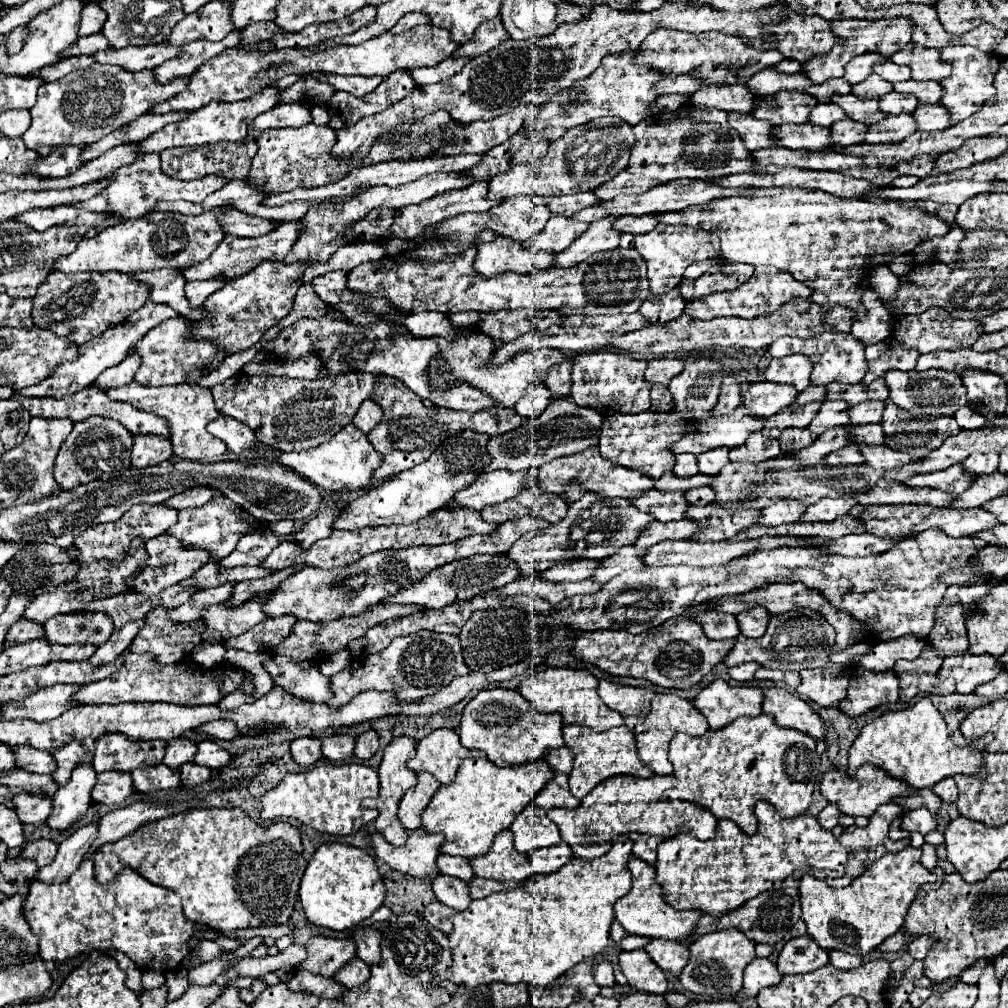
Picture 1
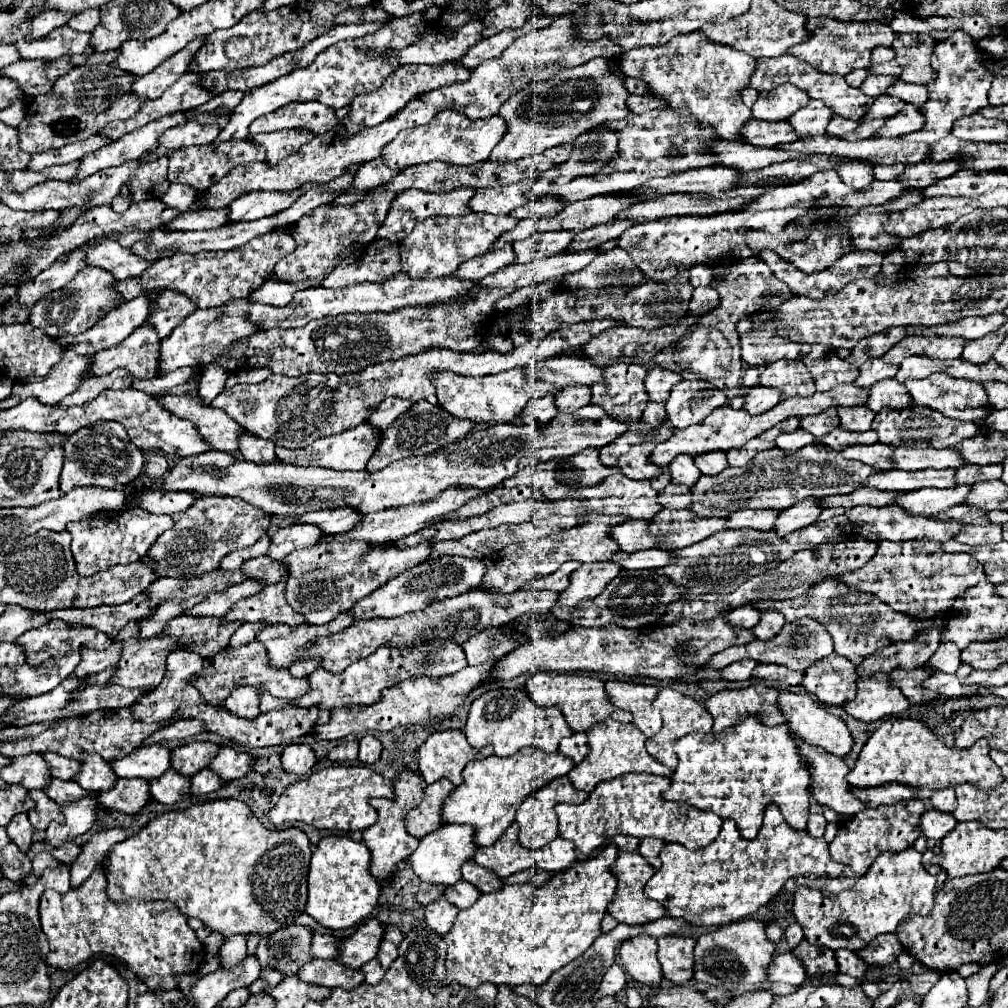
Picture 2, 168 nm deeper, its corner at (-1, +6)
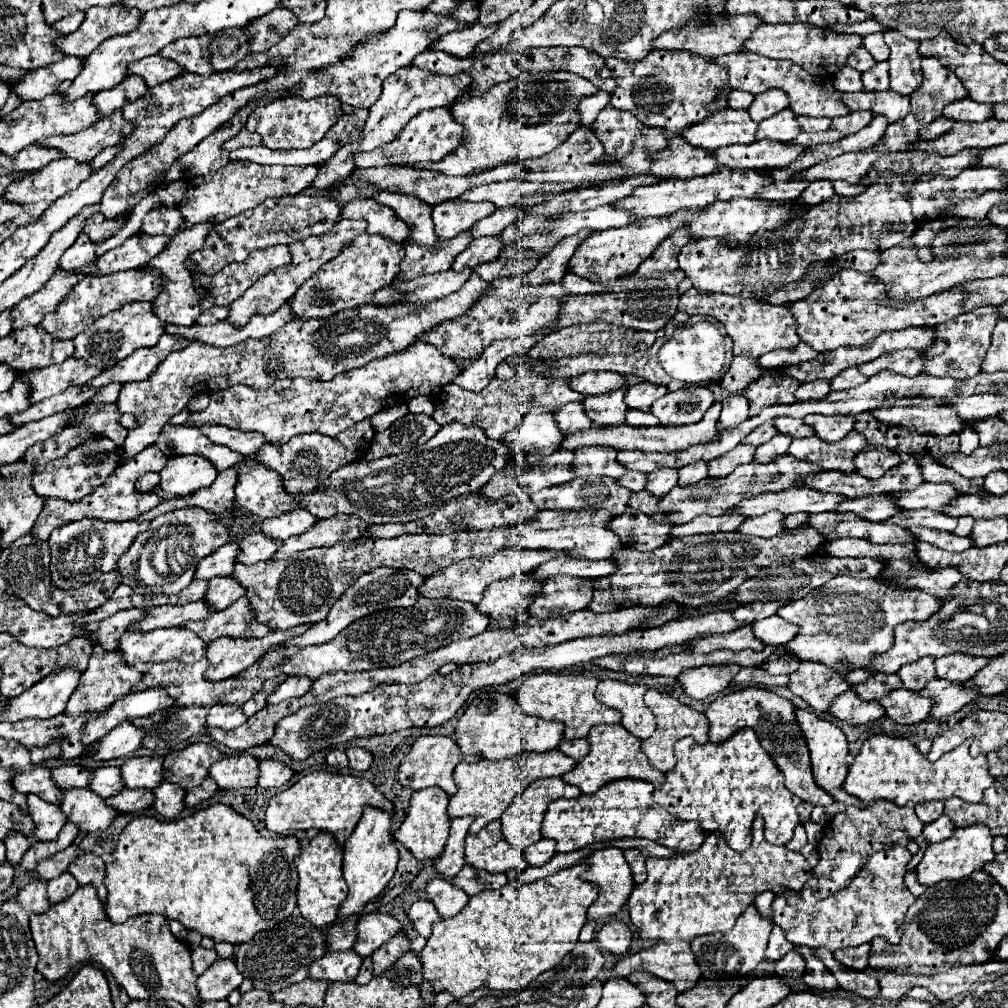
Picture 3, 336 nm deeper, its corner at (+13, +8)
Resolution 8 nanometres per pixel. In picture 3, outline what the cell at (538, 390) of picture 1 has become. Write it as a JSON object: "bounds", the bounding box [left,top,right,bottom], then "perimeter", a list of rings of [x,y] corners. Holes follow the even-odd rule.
{"bounds":[505,412,563,464],"perimeter":[[[529,412],[529,416],[505,436],[511,458],[525,464],[537,464],[543,456],[557,452],[561,442],[563,436],[549,412]]]}

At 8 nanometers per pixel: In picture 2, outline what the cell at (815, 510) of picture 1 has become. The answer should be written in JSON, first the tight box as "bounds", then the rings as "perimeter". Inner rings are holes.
{"bounds":[775,498,823,536],"perimeter":[[[807,498],[807,502],[799,502],[787,510],[783,510],[779,514],[779,522],[775,522],[775,530],[785,536],[793,530],[799,530],[803,526],[809,526],[813,524],[819,514],[823,512],[823,506],[819,506],[819,500],[817,498]]]}

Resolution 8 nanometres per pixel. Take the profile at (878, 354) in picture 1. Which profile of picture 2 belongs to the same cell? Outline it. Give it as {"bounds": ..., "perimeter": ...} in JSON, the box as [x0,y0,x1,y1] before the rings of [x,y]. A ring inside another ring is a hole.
{"bounds":[855,358,899,388],"perimeter":[[[869,358],[867,362],[863,362],[859,366],[859,378],[855,380],[855,384],[863,386],[863,388],[869,388],[879,380],[895,378],[897,370],[899,370],[899,366],[887,364],[887,362],[883,362],[883,358]]]}

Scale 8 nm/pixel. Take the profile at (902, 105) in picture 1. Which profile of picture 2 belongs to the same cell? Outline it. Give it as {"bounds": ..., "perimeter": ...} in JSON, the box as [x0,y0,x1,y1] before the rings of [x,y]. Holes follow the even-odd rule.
{"bounds":[863,94,905,122],"perimeter":[[[887,94],[877,96],[871,110],[867,112],[867,118],[863,118],[863,122],[871,120],[871,118],[891,118],[891,116],[899,114],[899,110],[903,110],[903,106],[905,106],[905,102],[895,96],[887,96]]]}

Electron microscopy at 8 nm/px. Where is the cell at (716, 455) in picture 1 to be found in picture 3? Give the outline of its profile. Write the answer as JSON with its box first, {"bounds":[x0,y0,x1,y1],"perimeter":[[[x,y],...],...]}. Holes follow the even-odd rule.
{"bounds":[679,460,707,486],"perimeter":[[[703,460],[679,468],[679,486],[693,486],[703,478],[707,478],[707,462]]]}

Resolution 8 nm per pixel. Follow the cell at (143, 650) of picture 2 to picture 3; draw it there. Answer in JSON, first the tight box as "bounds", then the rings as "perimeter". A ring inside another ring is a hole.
{"bounds":[65,648,141,716],"perimeter":[[[93,648],[89,668],[87,668],[87,672],[81,674],[81,684],[73,692],[65,714],[69,714],[69,716],[81,716],[85,712],[103,714],[107,708],[113,706],[113,702],[119,696],[127,694],[133,688],[133,684],[137,684],[137,680],[141,680],[141,674],[135,668],[129,668],[123,662],[123,658],[119,656],[119,652],[105,652],[103,648]]]}

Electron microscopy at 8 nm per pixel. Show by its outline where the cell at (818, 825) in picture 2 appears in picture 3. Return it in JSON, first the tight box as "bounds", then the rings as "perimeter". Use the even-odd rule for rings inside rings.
{"bounds":[787,824,807,852],"perimeter":[[[799,824],[799,826],[795,828],[795,836],[793,836],[793,840],[791,840],[791,842],[787,842],[787,848],[789,848],[789,850],[793,850],[793,852],[799,852],[805,844],[807,844],[805,828]]]}

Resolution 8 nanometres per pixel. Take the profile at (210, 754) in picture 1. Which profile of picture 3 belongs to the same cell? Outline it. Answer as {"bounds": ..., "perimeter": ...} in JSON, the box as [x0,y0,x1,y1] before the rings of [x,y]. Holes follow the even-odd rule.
{"bounds":[209,754,259,790],"perimeter":[[[231,754],[209,768],[209,776],[219,784],[221,790],[253,788],[259,778],[259,760],[251,754]]]}

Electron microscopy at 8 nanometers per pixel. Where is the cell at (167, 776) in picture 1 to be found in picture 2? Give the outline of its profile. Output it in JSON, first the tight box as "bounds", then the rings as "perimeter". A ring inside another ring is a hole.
{"bounds":[149,768,191,804],"perimeter":[[[169,768],[169,770],[165,770],[163,776],[153,778],[149,782],[149,792],[157,802],[173,804],[173,802],[179,802],[189,796],[189,786],[191,786],[191,778]]]}

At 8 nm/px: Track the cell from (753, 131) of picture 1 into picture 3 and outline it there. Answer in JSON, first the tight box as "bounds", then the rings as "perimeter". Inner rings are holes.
{"bounds":[605,52,731,136],"perimeter":[[[649,52],[637,62],[605,60],[605,64],[617,82],[609,104],[617,110],[633,112],[643,126],[665,128],[675,136],[689,128],[689,124],[701,122],[705,116],[723,110],[731,92],[725,68],[713,64],[713,60],[689,56],[689,52]]]}

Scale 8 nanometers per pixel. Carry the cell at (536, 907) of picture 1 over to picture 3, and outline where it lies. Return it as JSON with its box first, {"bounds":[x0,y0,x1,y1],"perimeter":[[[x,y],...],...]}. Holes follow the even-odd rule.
{"bounds":[421,864,599,998],"perimeter":[[[581,864],[531,884],[513,880],[499,890],[483,890],[477,896],[471,896],[467,906],[457,916],[433,924],[433,934],[429,936],[427,946],[421,950],[423,978],[433,986],[435,992],[449,992],[455,998],[467,996],[477,988],[491,988],[501,992],[525,990],[539,974],[555,968],[579,940],[579,932],[587,922],[587,908],[597,900],[599,894],[599,888],[581,880],[579,874]]]}

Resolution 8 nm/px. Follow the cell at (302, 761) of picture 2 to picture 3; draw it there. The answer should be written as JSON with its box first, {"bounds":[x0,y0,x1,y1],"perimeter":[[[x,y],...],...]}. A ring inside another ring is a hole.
{"bounds":[259,760,293,788],"perimeter":[[[261,760],[261,776],[259,786],[261,788],[281,788],[291,780],[293,772],[279,760]]]}

